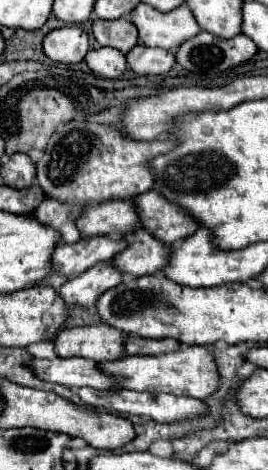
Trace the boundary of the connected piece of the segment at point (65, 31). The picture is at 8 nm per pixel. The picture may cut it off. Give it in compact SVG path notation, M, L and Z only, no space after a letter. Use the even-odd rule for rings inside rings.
M60 27L44 37L44 53L52 61L78 63L86 57L88 35L80 27Z

